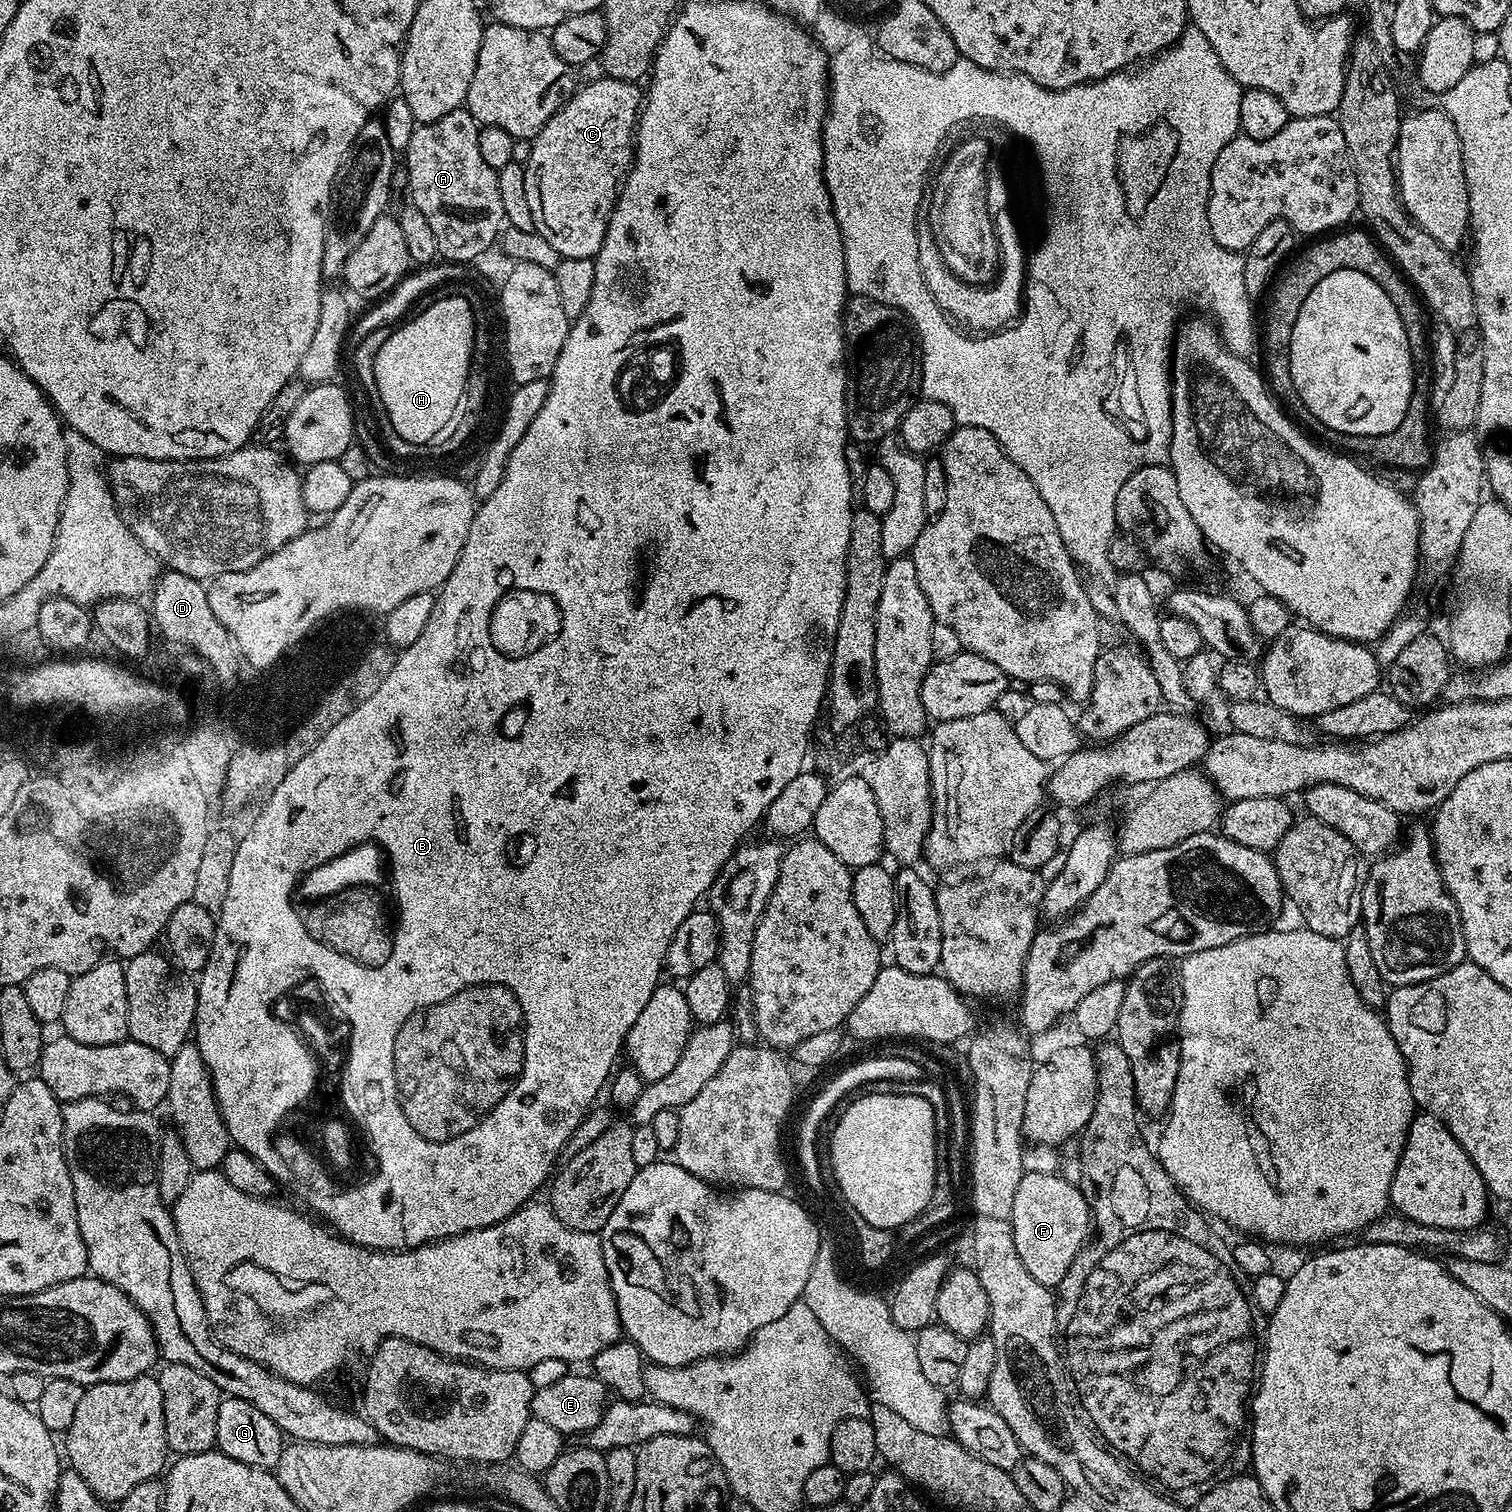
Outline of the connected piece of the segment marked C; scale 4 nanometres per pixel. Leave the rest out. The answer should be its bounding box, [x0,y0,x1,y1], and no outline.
[523,78,646,260]

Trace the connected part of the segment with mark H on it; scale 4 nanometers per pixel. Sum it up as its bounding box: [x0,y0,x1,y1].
[374,294,475,446]

